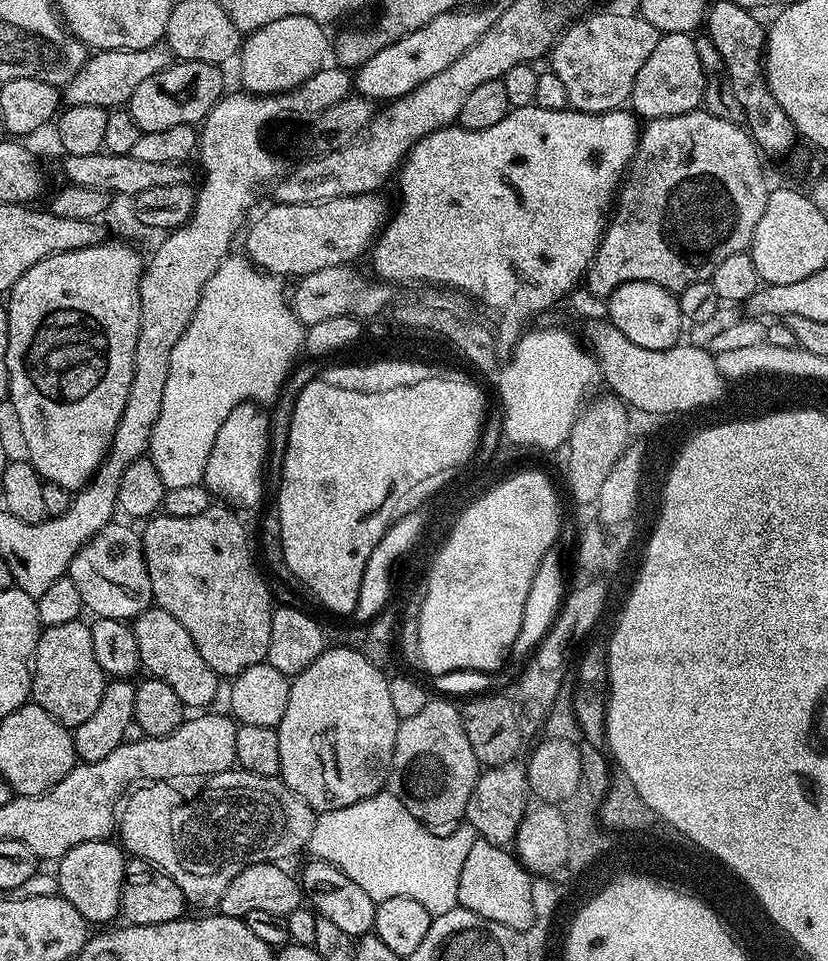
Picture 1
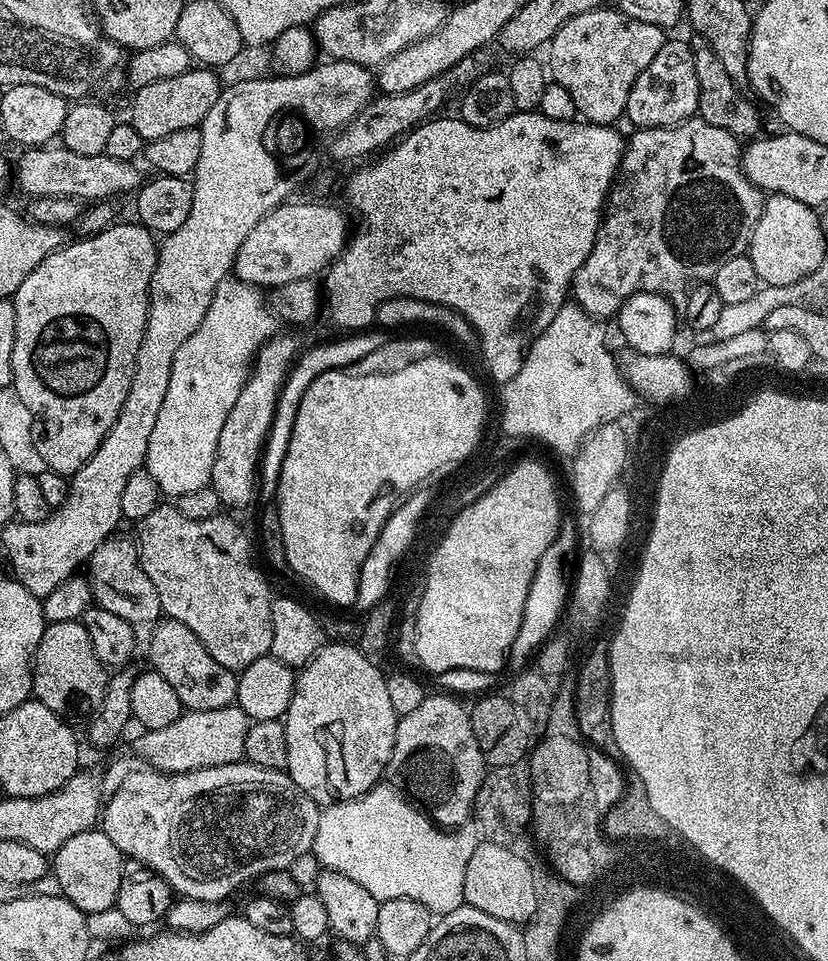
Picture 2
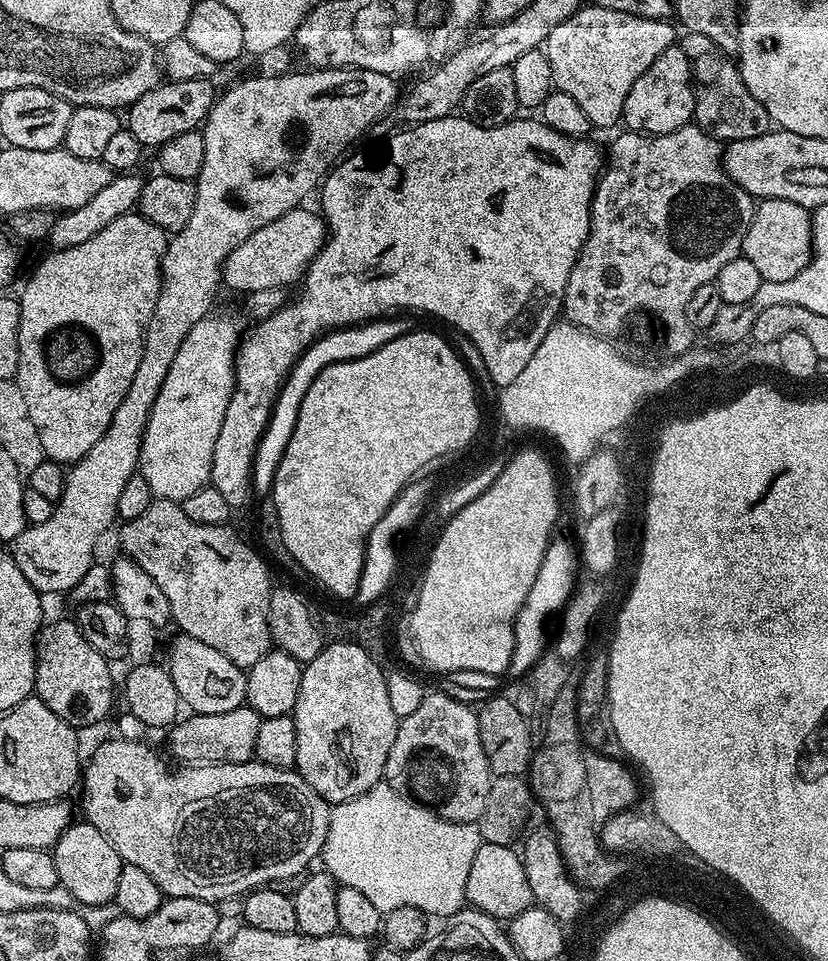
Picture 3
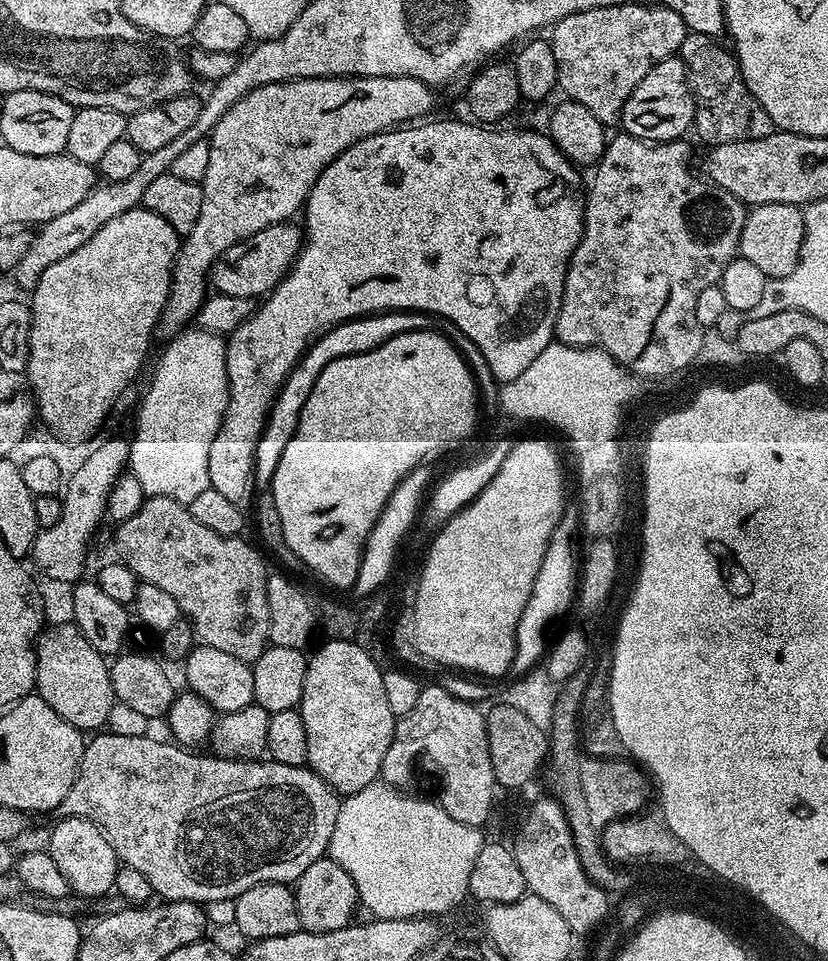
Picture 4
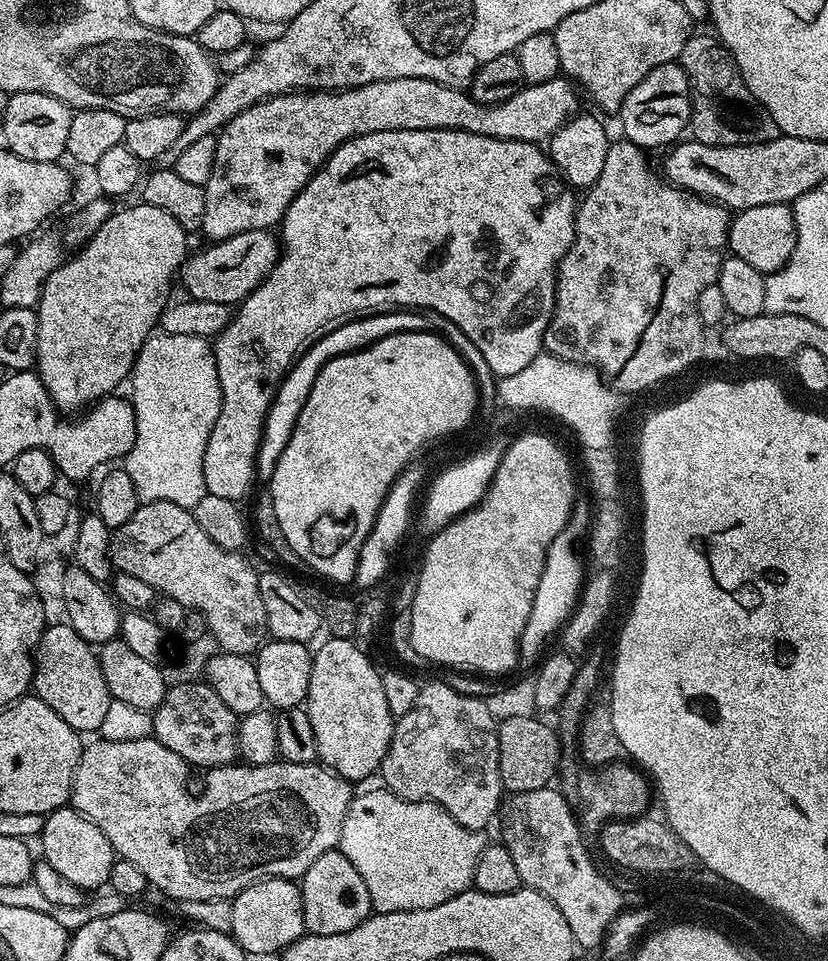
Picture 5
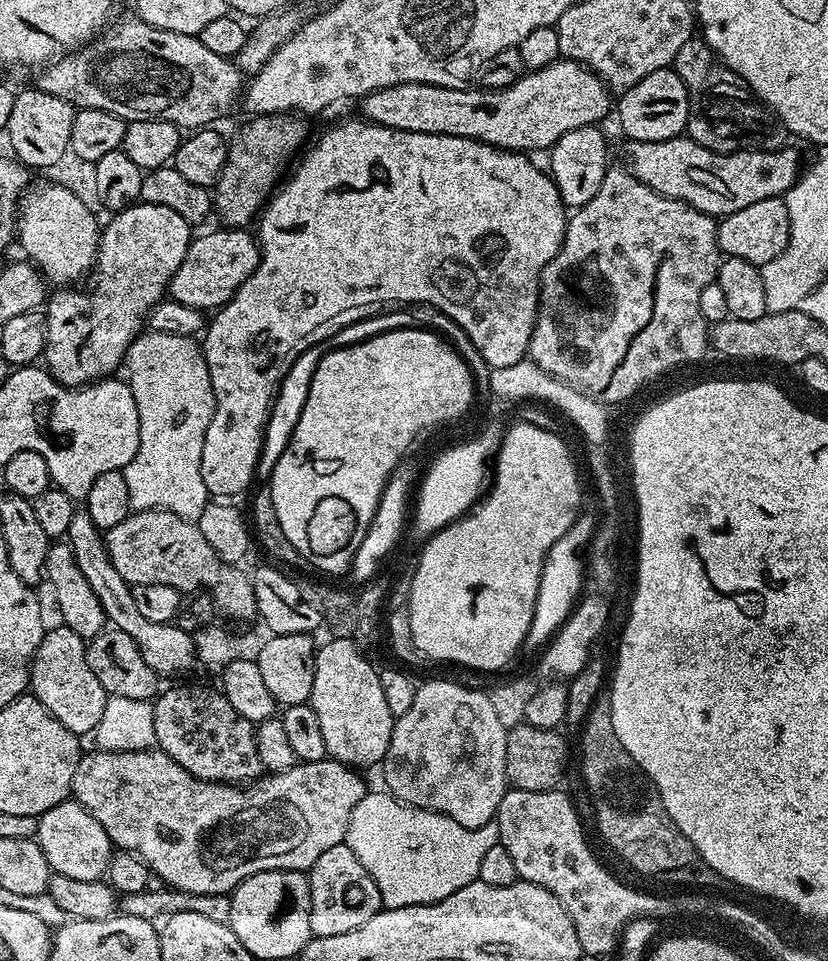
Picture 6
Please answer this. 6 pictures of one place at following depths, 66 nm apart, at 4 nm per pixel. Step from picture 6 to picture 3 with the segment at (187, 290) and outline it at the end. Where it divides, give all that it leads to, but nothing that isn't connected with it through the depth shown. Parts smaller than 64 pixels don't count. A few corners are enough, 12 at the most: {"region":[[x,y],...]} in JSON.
{"region":[[301,206],[254,230],[224,259],[239,294],[288,288],[326,239]]}

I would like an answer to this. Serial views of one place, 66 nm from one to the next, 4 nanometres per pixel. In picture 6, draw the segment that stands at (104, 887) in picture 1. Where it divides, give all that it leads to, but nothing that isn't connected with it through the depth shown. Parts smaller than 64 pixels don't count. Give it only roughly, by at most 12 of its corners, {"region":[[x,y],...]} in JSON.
{"region":[[71,798],[39,816],[53,872],[104,880],[114,845]]}

